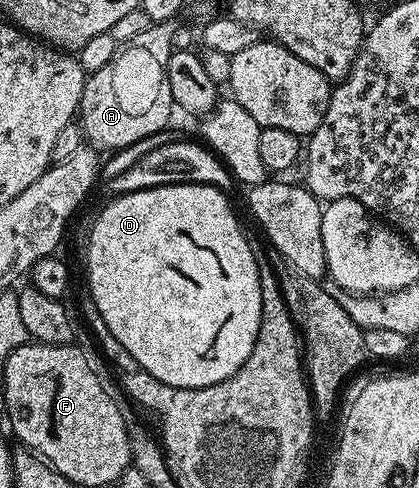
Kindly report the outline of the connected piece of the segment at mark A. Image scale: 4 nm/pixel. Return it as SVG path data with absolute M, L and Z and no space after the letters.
M161 21L158 23L152 23L148 29L141 31L141 35L137 35L133 39L122 42L116 48L113 59L109 59L109 63L105 63L105 67L101 67L101 71L90 74L83 82L83 94L79 100L79 112L77 114L77 124L83 131L83 135L88 146L94 147L96 150L104 151L118 151L129 147L130 145L136 145L138 141L145 141L154 138L154 133L159 133L167 124L171 121L171 109L176 108L173 94L170 90L169 75L167 74L167 64L169 63L170 55L173 52L173 46L171 40L175 34L176 26L169 21Z

